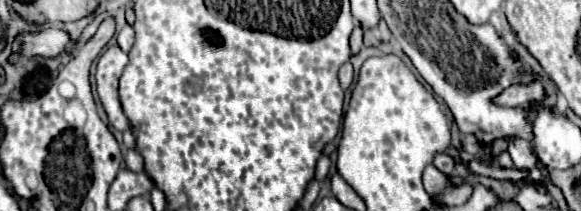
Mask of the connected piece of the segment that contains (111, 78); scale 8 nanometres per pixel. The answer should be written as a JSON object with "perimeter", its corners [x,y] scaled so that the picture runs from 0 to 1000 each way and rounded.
{"perimeter":[[[186,223],[169,289],[169,327],[165,327],[165,393],[169,393],[169,460],[176,507],[182,517],[186,573],[203,611],[203,621],[217,621],[224,611],[220,564],[210,526],[207,469],[203,469],[203,374],[213,336],[220,299],[220,261],[213,242],[207,242],[207,223]]]}

